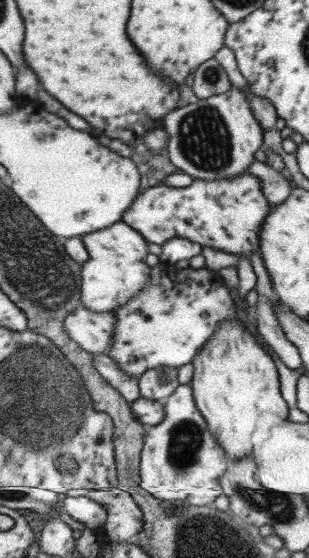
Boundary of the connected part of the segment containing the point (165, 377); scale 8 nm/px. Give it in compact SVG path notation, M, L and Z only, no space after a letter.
M177 367L150 368L138 377L138 391L144 399L163 401L178 387Z

